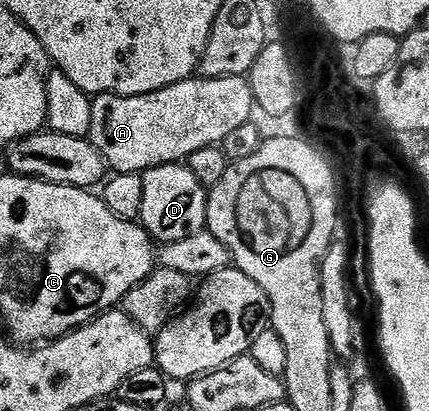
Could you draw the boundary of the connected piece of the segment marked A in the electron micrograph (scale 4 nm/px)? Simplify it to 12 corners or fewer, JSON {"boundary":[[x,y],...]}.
{"boundary":[[248,77],[96,95],[110,171],[184,163],[251,121]]}

